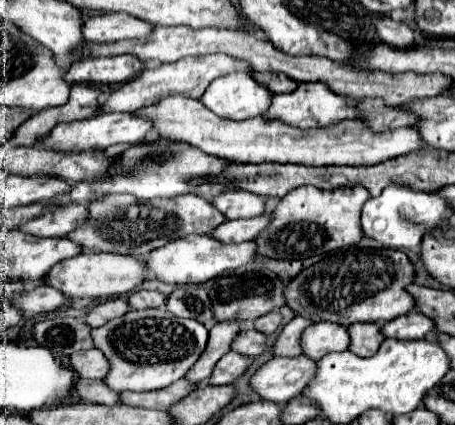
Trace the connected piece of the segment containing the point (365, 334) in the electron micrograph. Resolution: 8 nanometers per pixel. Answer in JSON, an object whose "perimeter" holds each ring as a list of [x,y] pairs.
{"perimeter":[[[353,323],[347,327],[349,331],[349,351],[361,357],[371,357],[377,353],[381,341],[381,327],[377,323]]]}

